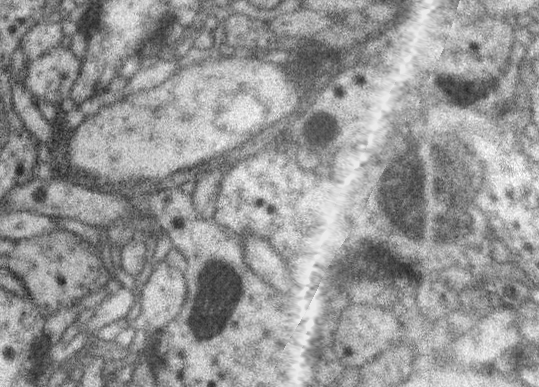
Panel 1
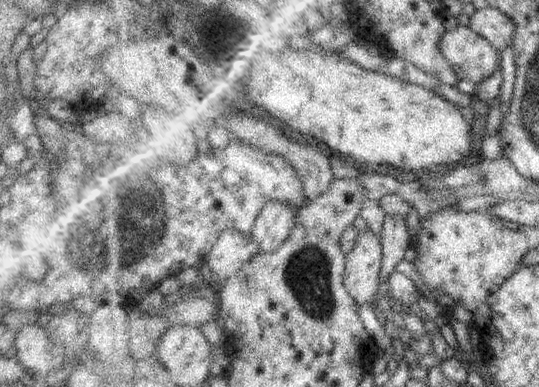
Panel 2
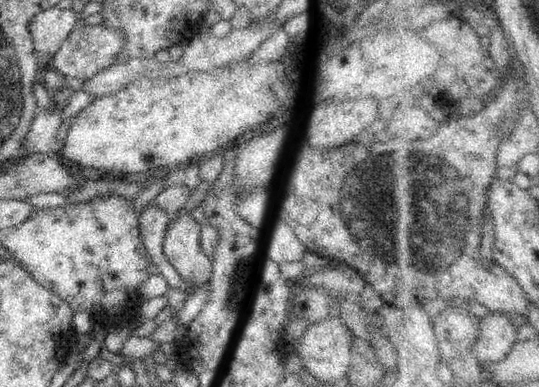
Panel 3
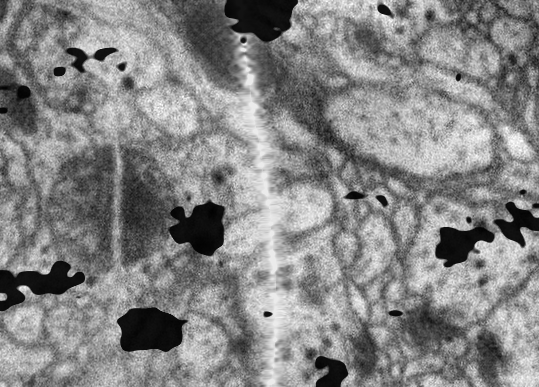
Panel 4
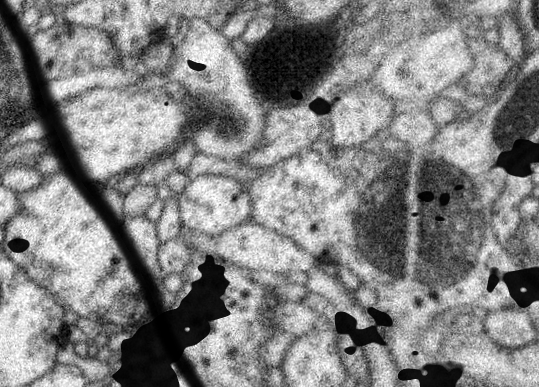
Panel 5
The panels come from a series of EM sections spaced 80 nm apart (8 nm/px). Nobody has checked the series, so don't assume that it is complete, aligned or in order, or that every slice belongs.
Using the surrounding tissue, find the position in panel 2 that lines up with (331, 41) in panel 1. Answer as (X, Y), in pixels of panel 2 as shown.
(204, 20)

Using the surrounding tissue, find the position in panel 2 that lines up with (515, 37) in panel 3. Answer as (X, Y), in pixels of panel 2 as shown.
(13, 37)

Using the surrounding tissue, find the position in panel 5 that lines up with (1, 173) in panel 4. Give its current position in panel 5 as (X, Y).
(530, 185)

